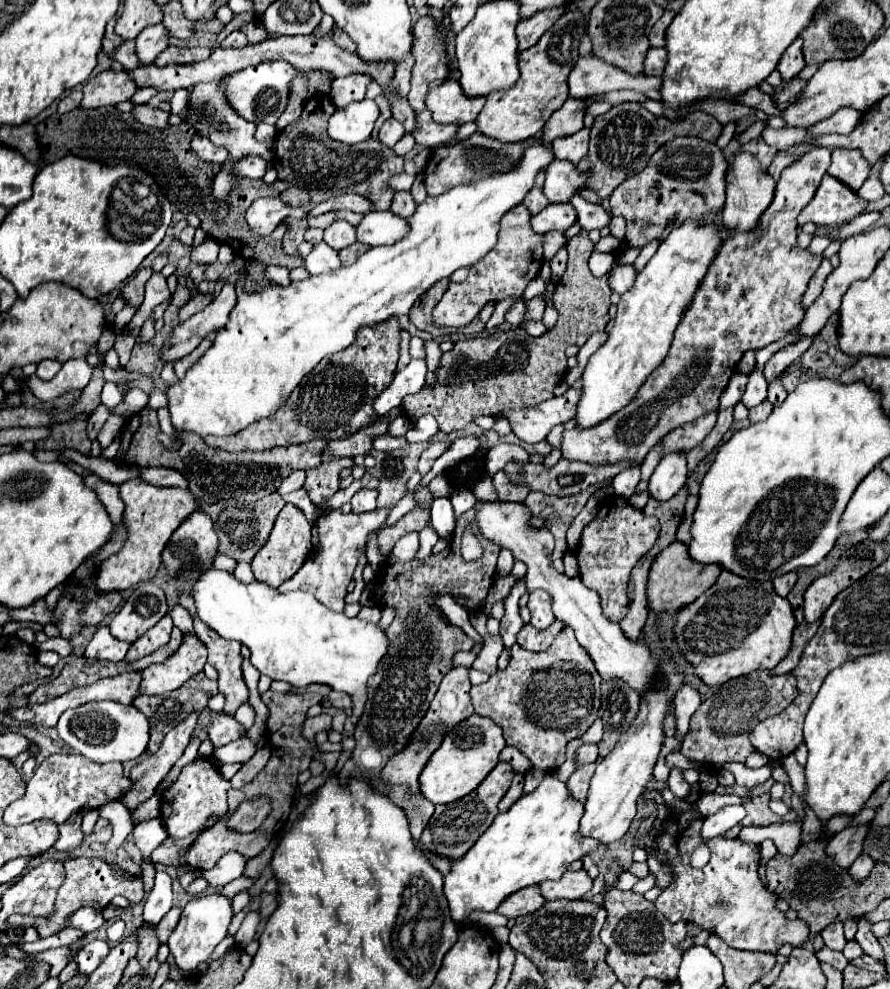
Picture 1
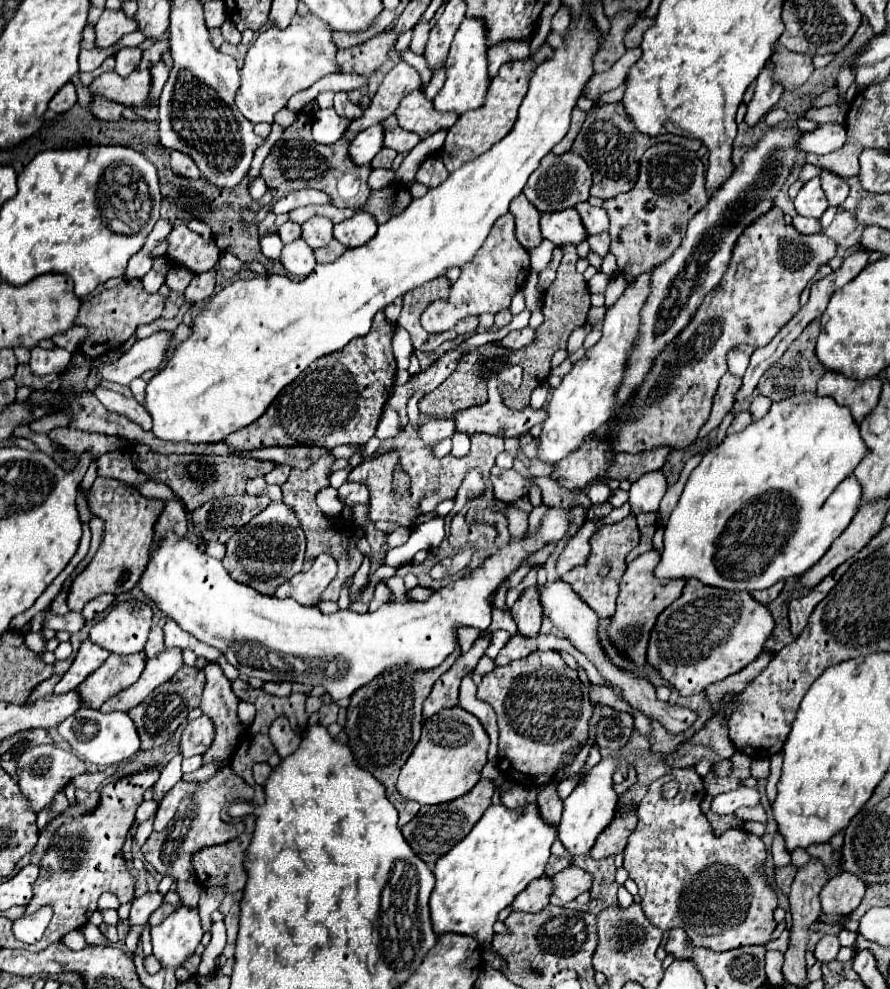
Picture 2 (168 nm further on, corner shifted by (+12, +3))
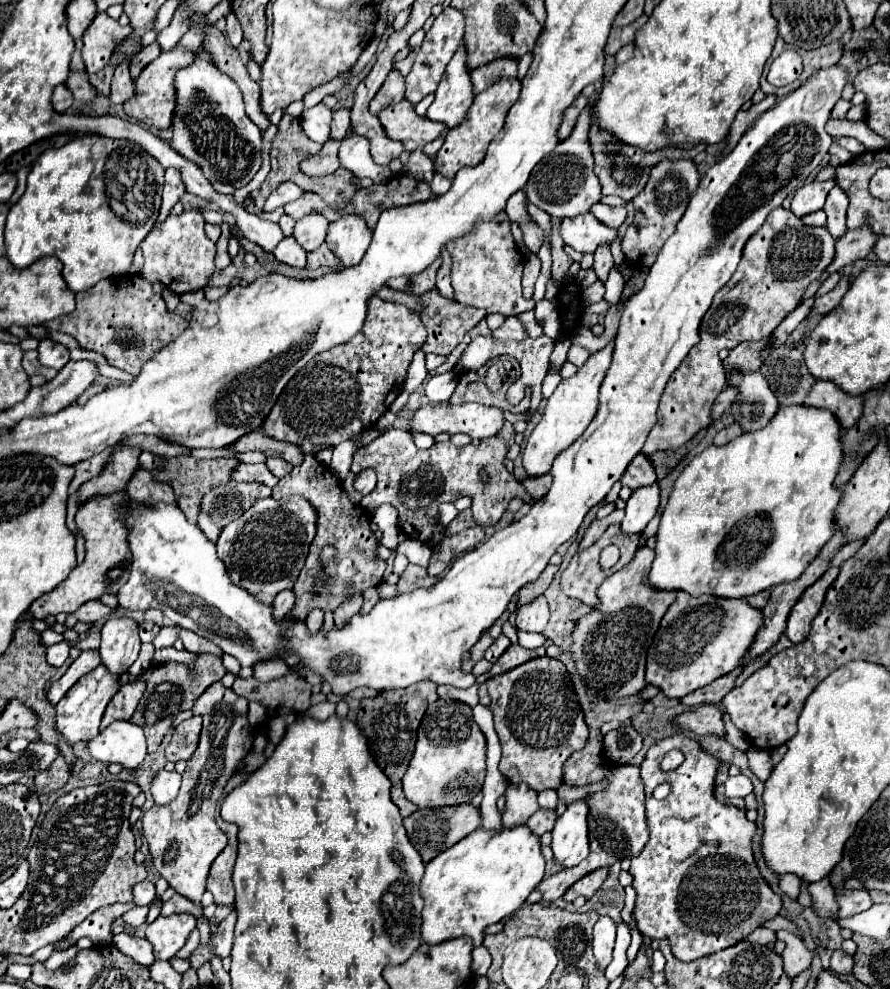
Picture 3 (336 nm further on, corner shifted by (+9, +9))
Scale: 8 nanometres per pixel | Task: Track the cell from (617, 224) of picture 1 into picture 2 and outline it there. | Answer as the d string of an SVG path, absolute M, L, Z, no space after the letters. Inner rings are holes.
M602 232L602 234L590 236L588 242L590 242L592 252L596 252L598 256L604 256L608 252L608 248L610 248L610 234L608 232Z

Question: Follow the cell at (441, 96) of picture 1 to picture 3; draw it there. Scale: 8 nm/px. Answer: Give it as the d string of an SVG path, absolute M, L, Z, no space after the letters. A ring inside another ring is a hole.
M405 100L401 104L395 104L393 108L385 108L377 118L387 138L403 142L403 148L407 152L423 148L427 142L445 132L441 124L433 124L429 118L417 116L415 110L405 104Z

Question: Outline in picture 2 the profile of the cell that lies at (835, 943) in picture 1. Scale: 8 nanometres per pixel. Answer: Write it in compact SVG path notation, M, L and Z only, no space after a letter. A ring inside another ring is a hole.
M824 934L824 936L820 938L820 942L816 944L814 956L816 956L816 960L826 962L826 964L828 964L828 962L832 962L832 960L836 958L838 950L840 950L838 936L836 936L836 934Z

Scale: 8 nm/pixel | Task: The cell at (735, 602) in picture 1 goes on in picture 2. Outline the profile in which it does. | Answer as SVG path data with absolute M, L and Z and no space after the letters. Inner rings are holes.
M688 578L682 596L670 604L656 620L650 642L648 642L648 662L660 670L662 678L674 686L682 696L692 696L702 692L708 684L724 680L730 674L740 672L750 662L754 662L762 650L764 642L774 630L774 620L770 610L752 598L746 590L724 590L716 586L706 586L698 578Z

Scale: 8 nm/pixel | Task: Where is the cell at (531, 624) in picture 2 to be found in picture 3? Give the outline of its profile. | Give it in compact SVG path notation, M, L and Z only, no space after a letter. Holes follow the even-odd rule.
M539 596L535 602L525 604L517 610L515 626L517 630L525 630L525 632L543 632L547 620L549 620L549 606L545 596Z

